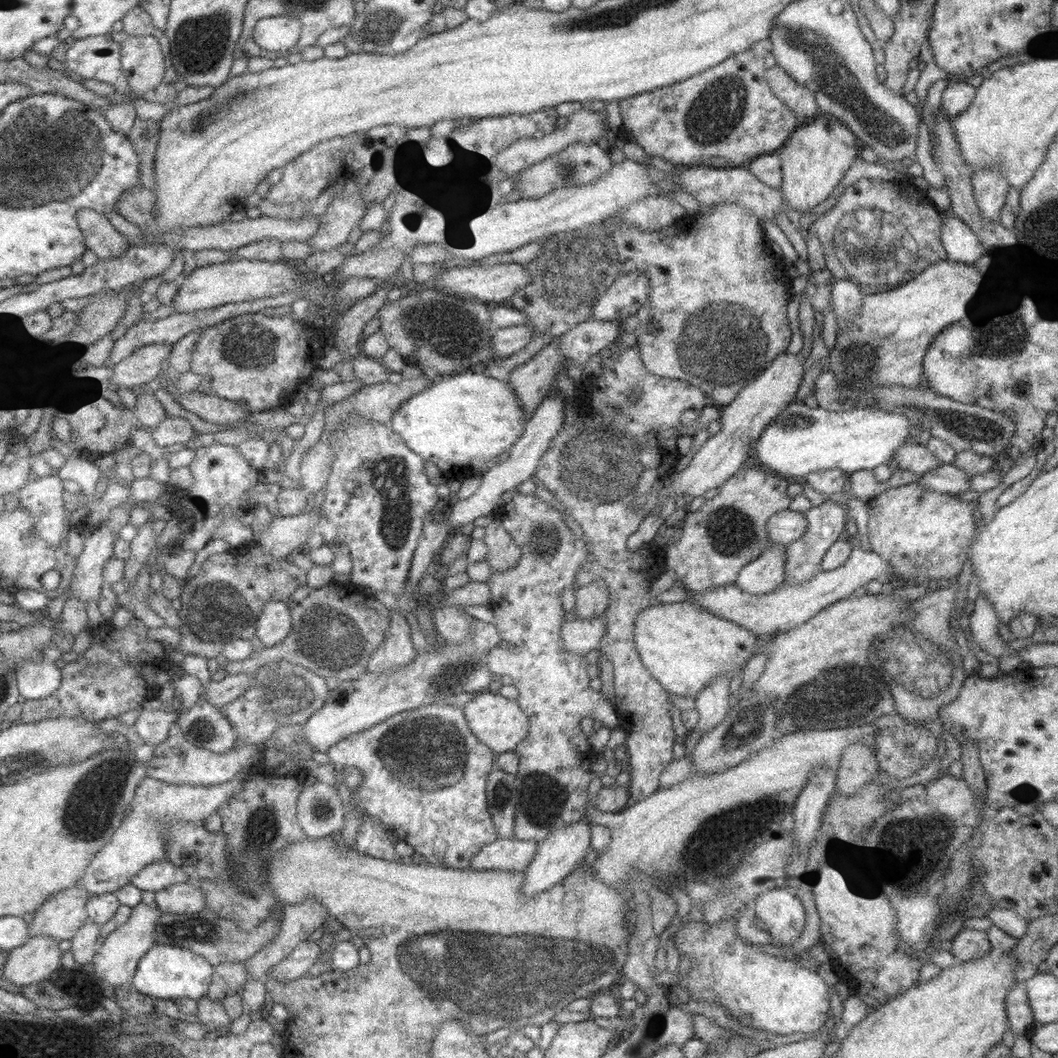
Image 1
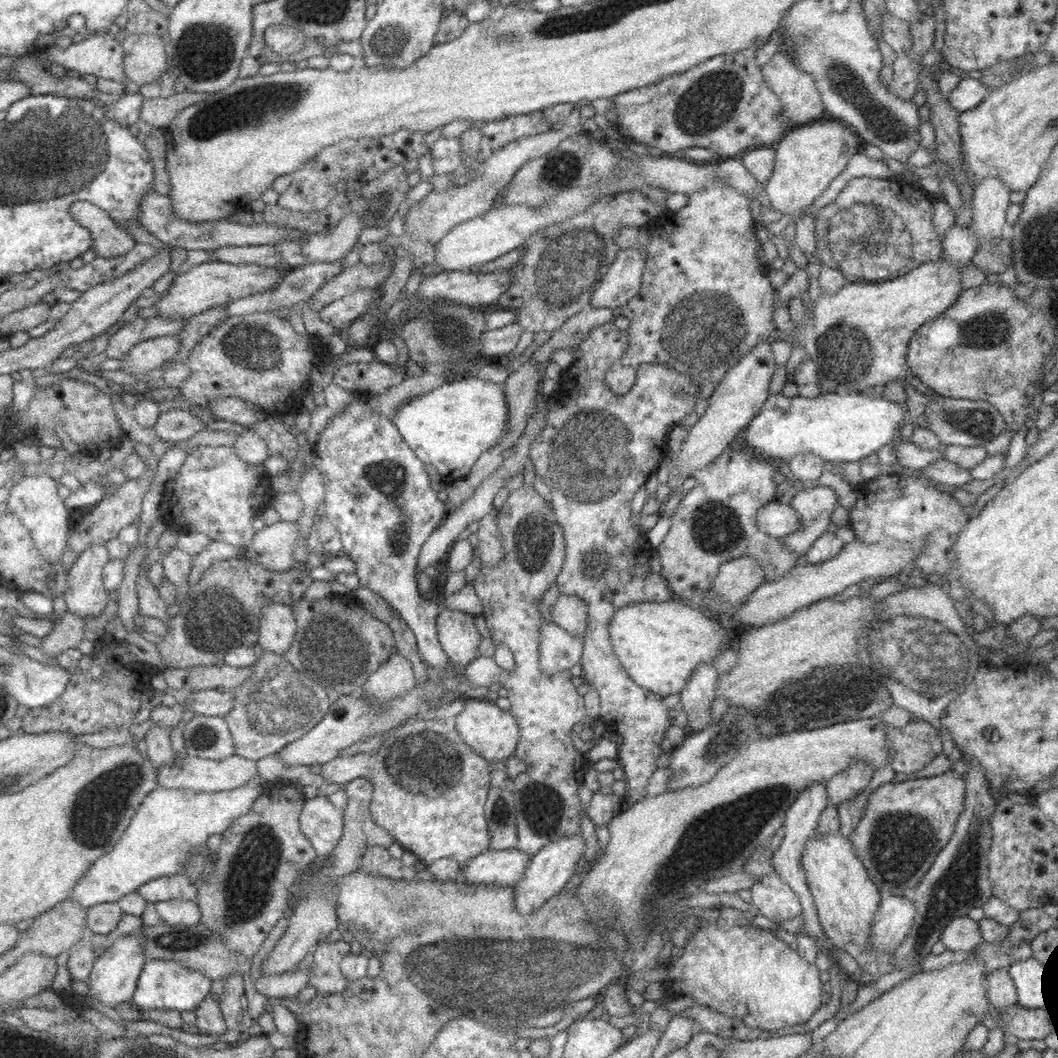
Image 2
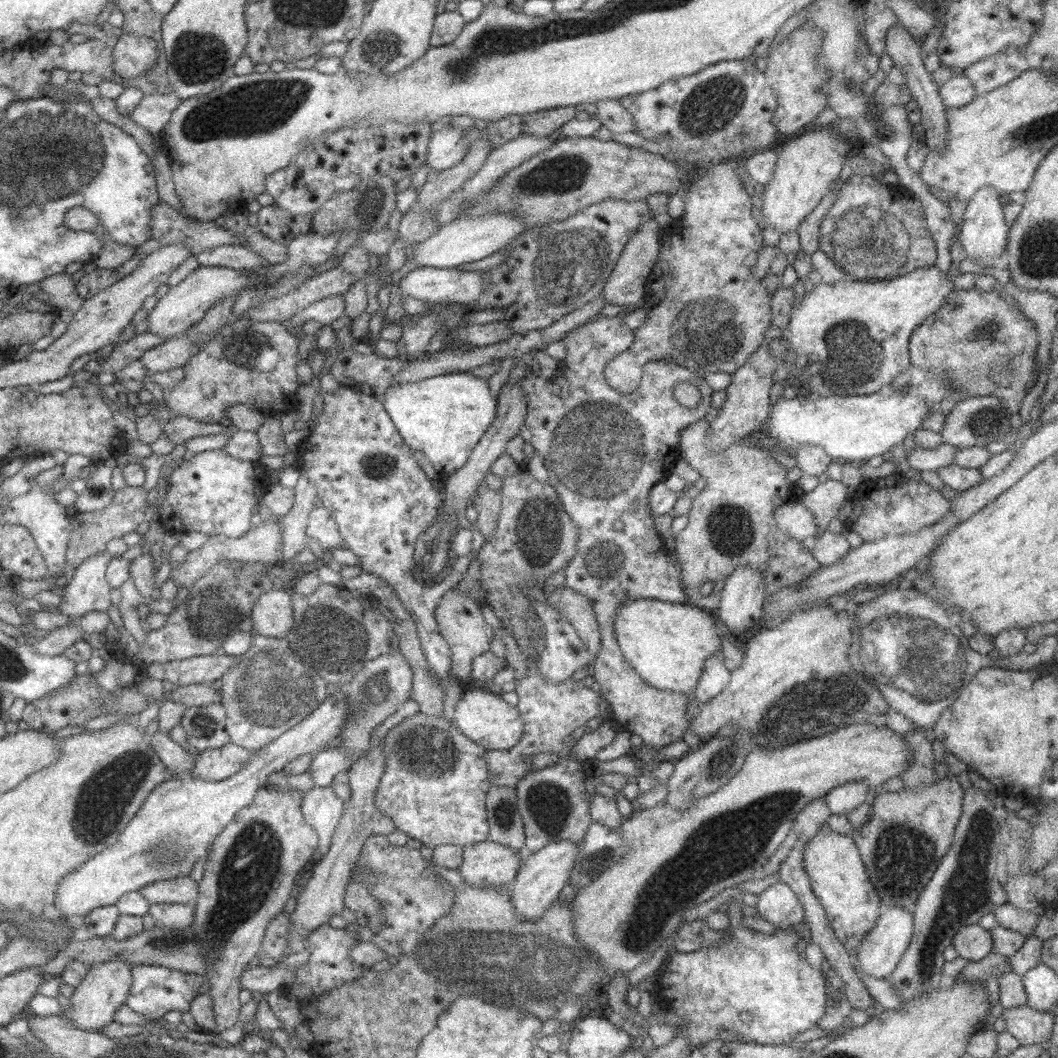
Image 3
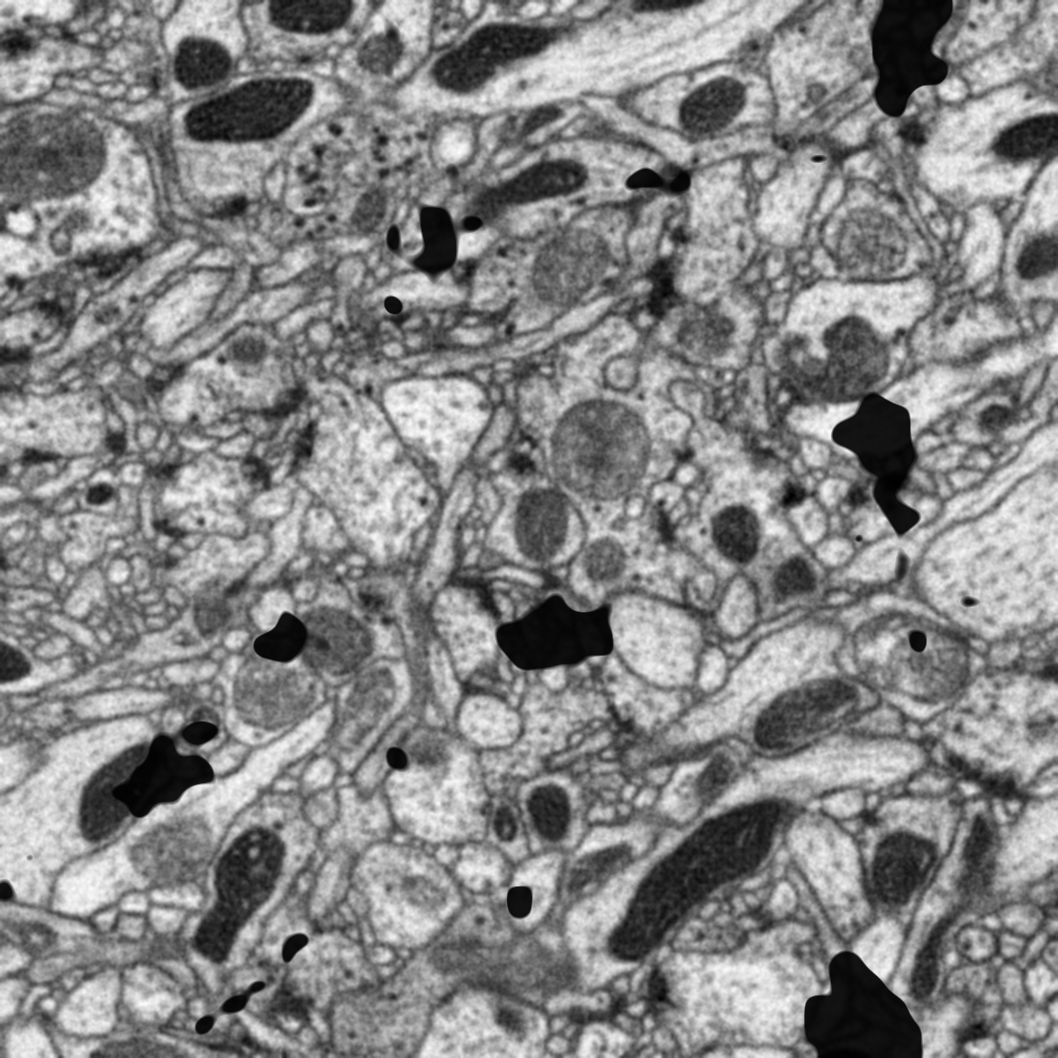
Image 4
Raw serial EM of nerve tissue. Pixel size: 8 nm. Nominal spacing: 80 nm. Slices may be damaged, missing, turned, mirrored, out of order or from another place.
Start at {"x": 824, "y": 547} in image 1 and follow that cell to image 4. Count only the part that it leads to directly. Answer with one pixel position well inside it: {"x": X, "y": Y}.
{"x": 829, "y": 494}

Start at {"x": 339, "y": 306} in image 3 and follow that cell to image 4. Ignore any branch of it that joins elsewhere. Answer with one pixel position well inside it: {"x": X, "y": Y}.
{"x": 290, "y": 326}

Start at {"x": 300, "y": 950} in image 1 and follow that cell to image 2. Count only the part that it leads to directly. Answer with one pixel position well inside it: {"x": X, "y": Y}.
{"x": 285, "y": 985}

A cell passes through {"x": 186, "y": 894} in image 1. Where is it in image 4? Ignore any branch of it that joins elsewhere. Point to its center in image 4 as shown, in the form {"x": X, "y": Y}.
{"x": 165, "y": 921}

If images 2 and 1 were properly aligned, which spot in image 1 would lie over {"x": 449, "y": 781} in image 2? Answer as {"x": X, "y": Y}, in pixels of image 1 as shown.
{"x": 450, "y": 770}

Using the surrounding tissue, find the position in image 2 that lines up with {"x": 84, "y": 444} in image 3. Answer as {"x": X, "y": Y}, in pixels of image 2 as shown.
{"x": 79, "y": 433}

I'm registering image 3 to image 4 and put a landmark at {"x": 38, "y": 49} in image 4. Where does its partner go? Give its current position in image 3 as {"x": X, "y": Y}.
{"x": 38, "y": 49}

